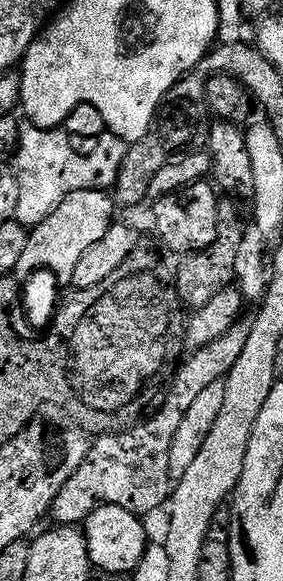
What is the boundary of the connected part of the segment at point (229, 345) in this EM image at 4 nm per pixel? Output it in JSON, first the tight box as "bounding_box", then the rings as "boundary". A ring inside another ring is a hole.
{"bounding_box":[50,323,251,527],"boundary":[[[238,323],[230,327],[222,339],[195,350],[192,358],[189,356],[177,368],[176,376],[172,378],[172,384],[158,408],[151,414],[152,418],[149,416],[141,420],[124,433],[97,436],[91,442],[82,467],[78,467],[78,471],[70,475],[66,487],[58,491],[50,510],[51,520],[56,520],[53,522],[60,527],[80,527],[100,505],[122,507],[137,515],[152,513],[160,508],[163,510],[169,504],[174,488],[170,475],[170,446],[174,443],[178,426],[182,419],[186,419],[186,411],[190,411],[199,393],[227,378],[234,363],[238,363],[238,355],[242,355],[242,350],[246,348],[251,330],[251,324]]]}

